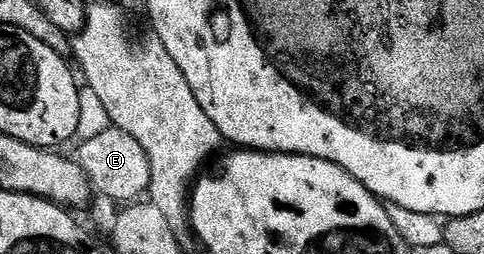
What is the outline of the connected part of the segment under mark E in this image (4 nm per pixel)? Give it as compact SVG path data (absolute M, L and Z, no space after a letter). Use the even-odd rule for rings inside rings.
M117 128L100 132L100 136L92 136L81 143L76 161L83 172L90 178L91 187L98 190L106 198L118 204L130 204L141 199L150 188L149 158L144 148L128 134Z

